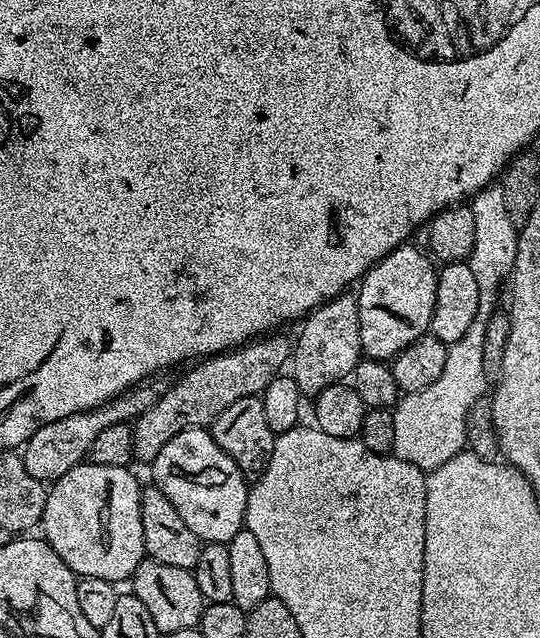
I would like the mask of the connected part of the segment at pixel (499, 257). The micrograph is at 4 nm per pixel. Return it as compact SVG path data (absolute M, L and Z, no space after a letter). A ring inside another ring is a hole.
M490 186L472 197L470 208L475 217L475 241L467 263L479 287L479 307L464 338L448 347L443 371L431 386L423 391L404 393L394 405L394 441L392 455L400 461L430 472L464 451L467 438L467 418L475 402L488 391L485 372L485 346L489 322L497 306L499 286L512 275L517 253L518 229L511 222L502 192Z

